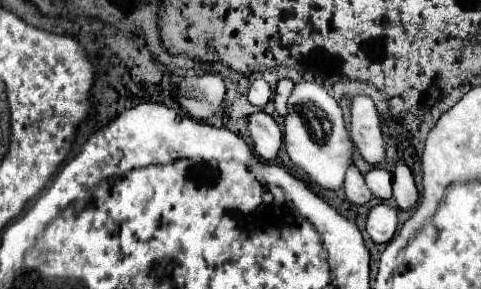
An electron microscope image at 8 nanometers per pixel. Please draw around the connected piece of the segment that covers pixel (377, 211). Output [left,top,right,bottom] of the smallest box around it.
[366,204,398,244]

